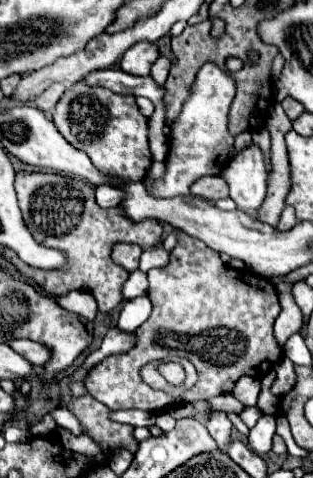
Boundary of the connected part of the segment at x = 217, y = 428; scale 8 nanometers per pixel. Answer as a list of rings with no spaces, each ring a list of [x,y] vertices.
[[[215,411],[207,423],[207,429],[209,429],[211,437],[217,441],[219,451],[227,451],[227,445],[231,443],[231,429],[233,429],[227,415],[223,411]]]

